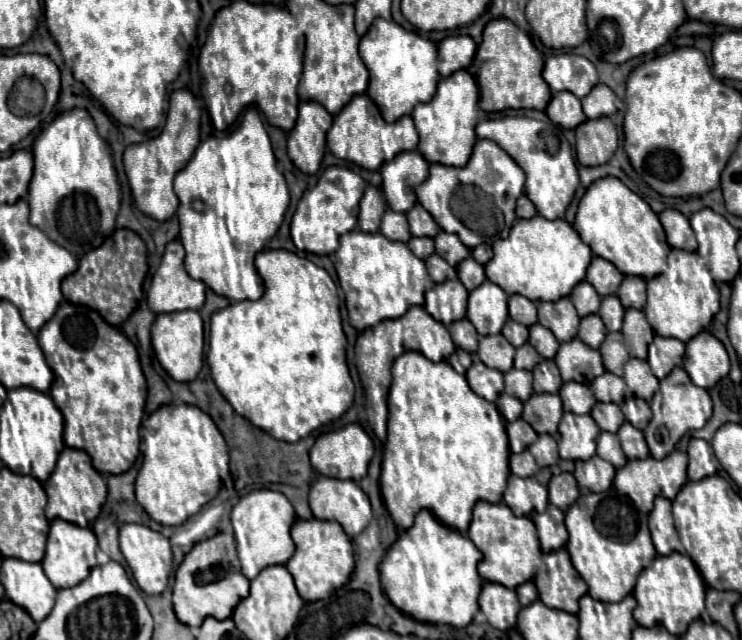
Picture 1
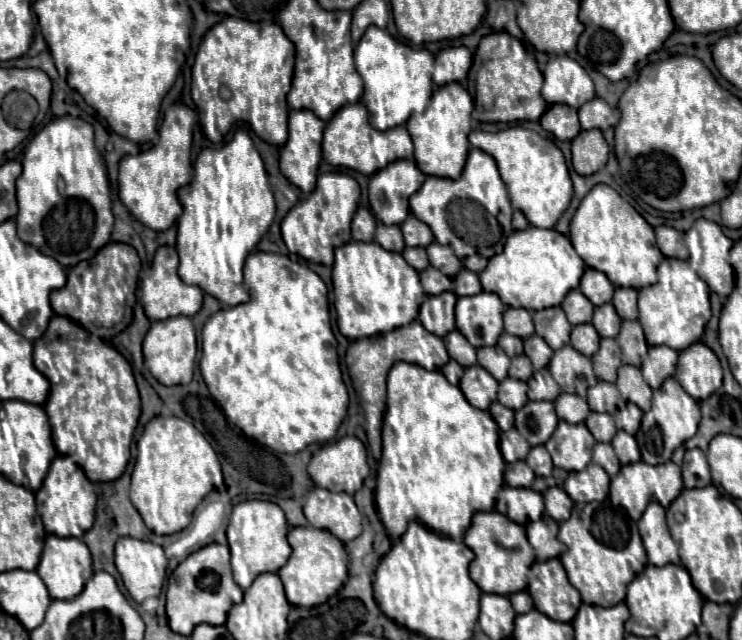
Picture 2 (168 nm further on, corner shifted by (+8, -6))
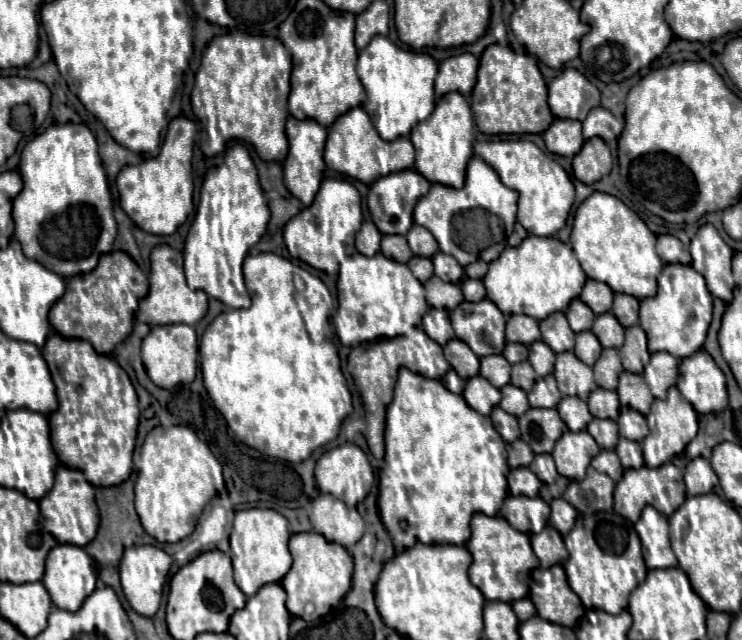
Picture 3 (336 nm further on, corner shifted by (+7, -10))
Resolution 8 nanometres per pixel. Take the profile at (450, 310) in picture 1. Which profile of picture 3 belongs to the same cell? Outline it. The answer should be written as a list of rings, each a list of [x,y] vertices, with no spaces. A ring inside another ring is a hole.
[[[430,308],[428,314],[424,314],[424,318],[422,318],[422,328],[432,340],[440,342],[440,346],[444,346],[444,342],[448,342],[448,338],[454,338],[448,310]]]

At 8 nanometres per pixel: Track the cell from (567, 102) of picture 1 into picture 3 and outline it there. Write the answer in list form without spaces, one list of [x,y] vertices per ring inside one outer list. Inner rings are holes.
[[[556,118],[542,136],[544,136],[546,148],[560,156],[574,156],[576,152],[580,152],[580,146],[584,142],[582,124],[576,120]]]

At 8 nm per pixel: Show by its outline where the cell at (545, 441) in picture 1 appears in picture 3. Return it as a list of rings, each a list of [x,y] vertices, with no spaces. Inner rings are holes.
[[[538,454],[538,456],[534,456],[534,460],[532,460],[532,464],[530,464],[528,468],[530,468],[544,484],[552,484],[552,482],[556,480],[556,476],[558,476],[556,466],[554,466],[554,460],[552,460],[550,454]]]

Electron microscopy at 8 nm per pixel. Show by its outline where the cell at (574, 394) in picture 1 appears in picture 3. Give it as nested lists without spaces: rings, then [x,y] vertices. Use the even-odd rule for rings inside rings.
[[[562,398],[556,406],[560,418],[566,422],[566,426],[572,432],[584,430],[588,426],[588,422],[592,420],[592,414],[588,410],[588,404],[580,398]]]

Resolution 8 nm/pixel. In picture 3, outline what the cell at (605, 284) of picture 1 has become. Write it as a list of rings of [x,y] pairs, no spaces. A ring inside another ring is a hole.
[[[586,280],[584,290],[580,294],[580,300],[592,308],[594,314],[604,314],[612,308],[612,300],[614,300],[614,292],[610,290],[610,286],[604,286],[604,282],[596,282],[596,280]]]

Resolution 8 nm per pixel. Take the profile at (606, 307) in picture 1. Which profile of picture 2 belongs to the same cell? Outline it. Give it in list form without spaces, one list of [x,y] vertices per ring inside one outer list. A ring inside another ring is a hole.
[[[603,304],[603,306],[595,308],[593,326],[595,326],[595,330],[599,330],[601,338],[615,338],[621,328],[621,318],[617,316],[617,312],[611,304]]]

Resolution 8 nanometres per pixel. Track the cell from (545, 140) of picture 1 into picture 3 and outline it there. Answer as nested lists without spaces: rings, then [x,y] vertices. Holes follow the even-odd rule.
[[[498,140],[476,142],[474,154],[484,158],[500,176],[500,180],[518,192],[518,222],[536,236],[554,236],[564,224],[574,204],[574,186],[566,170],[530,140]]]

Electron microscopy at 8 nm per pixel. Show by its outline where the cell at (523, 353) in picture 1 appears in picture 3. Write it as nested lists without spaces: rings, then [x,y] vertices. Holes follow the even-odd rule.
[[[518,362],[512,366],[512,384],[520,386],[522,390],[530,390],[536,382],[536,372],[532,370],[530,362]]]

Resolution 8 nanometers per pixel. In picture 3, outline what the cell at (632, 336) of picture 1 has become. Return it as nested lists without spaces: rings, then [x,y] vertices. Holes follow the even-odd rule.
[[[640,326],[626,328],[626,342],[620,348],[620,358],[622,358],[624,370],[642,374],[648,362],[648,350],[646,350],[646,334]]]

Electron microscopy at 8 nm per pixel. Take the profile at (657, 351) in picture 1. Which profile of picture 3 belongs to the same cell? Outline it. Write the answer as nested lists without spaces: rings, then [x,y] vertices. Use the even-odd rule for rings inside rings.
[[[668,352],[652,354],[650,362],[644,368],[644,380],[648,382],[656,398],[664,398],[664,392],[676,382],[680,360]]]

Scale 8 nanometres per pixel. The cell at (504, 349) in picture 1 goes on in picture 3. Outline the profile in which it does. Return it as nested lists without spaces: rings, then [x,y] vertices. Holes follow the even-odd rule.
[[[488,356],[480,358],[480,376],[488,378],[496,388],[502,388],[510,382],[510,362],[504,356]]]

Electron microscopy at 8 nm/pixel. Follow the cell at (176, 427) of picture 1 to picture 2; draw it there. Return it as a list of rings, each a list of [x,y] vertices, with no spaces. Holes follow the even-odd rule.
[[[175,416],[153,418],[143,436],[131,445],[134,457],[131,502],[139,510],[145,526],[157,536],[181,532],[193,516],[197,504],[223,484],[216,452],[205,436],[191,424]]]

